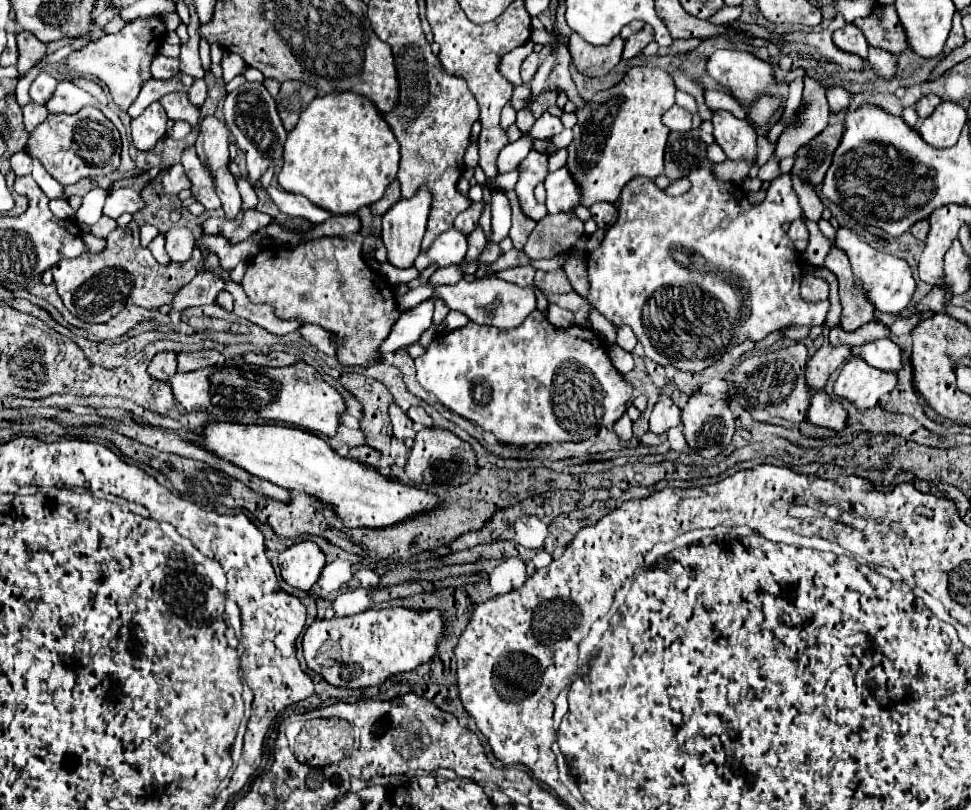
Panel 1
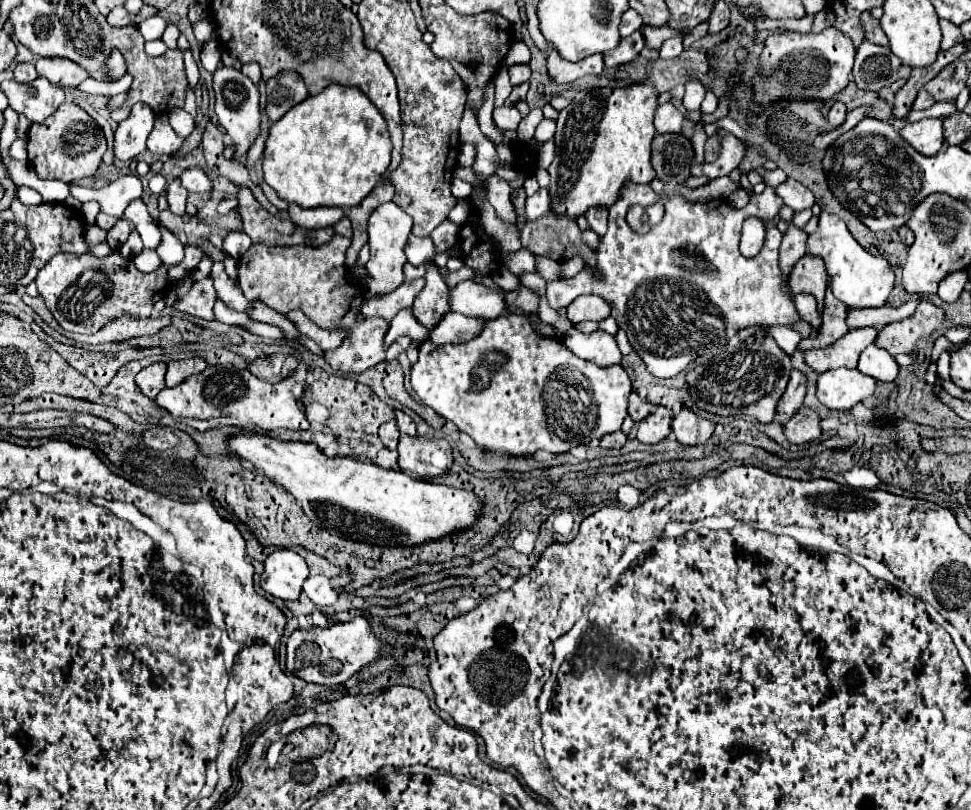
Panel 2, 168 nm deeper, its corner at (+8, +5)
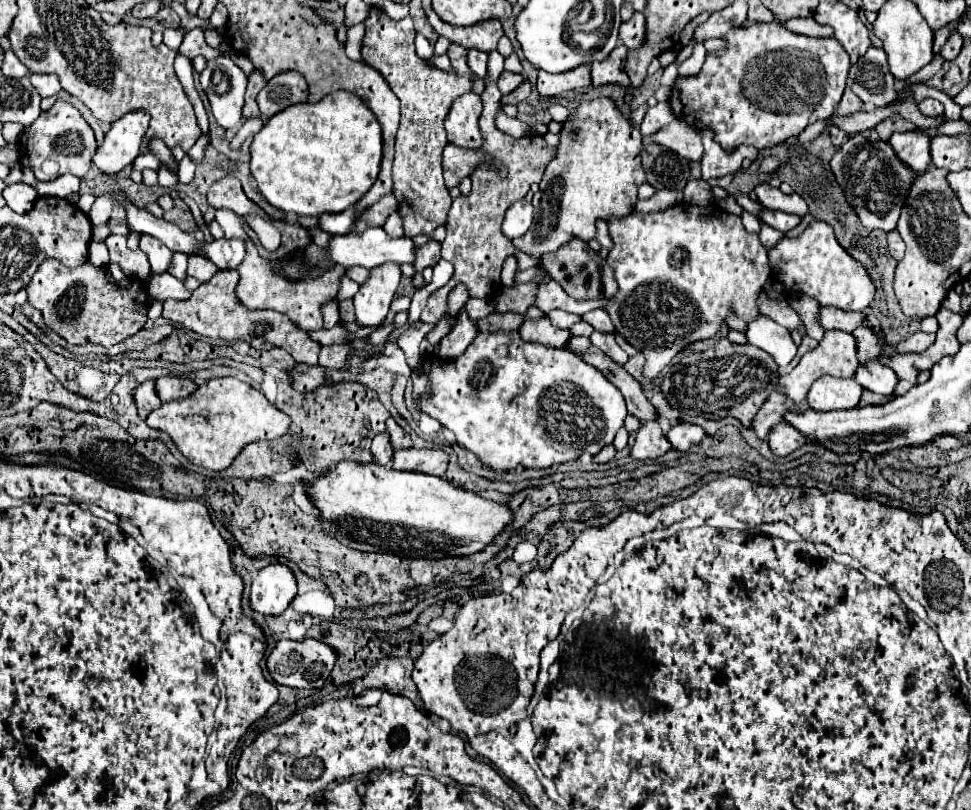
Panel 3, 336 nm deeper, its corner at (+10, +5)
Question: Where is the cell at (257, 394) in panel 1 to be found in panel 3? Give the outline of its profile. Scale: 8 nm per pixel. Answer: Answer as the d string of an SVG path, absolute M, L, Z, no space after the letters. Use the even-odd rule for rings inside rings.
M218 377L198 387L186 399L164 403L160 409L148 415L146 423L156 431L168 433L172 443L192 465L222 471L232 465L236 455L248 443L282 437L288 431L290 417L280 413L260 391L252 389L248 383L234 377Z

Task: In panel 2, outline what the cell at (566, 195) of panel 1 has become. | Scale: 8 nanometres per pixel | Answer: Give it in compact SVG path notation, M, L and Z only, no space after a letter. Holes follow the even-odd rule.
M544 187L526 199L526 215L530 221L536 221L538 217L548 213L550 213L550 191L548 187Z

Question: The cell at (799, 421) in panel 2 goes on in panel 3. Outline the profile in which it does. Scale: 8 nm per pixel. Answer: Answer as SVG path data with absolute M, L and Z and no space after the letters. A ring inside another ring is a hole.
M784 421L774 425L774 429L770 429L770 435L768 435L768 445L772 453L778 457L790 455L792 451L800 449L804 443L806 443L806 437L802 437L802 433L798 433L794 427L786 425Z

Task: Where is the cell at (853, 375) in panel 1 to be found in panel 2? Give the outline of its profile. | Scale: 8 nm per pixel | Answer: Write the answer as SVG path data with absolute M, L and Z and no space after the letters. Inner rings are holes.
M832 369L818 377L818 399L828 409L850 411L856 403L870 397L876 381L858 369Z

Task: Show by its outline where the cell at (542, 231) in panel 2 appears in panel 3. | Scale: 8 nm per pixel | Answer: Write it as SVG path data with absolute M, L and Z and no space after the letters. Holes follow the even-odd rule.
M574 239L568 245L562 245L556 253L544 255L542 265L544 265L546 273L550 275L550 279L558 281L562 285L562 289L570 297L576 297L576 299L602 299L602 297L610 299L610 297L614 297L614 293L618 289L610 265L602 257L598 257L592 249L588 249L588 245L580 239Z

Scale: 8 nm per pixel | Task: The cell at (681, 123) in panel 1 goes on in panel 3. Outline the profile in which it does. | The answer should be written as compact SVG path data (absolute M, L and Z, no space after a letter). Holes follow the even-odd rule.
M658 103L656 107L652 107L652 109L648 109L646 111L646 115L644 115L644 119L642 119L642 123L640 123L640 131L642 131L642 135L644 137L650 137L650 135L654 135L660 127L664 127L664 125L668 125L670 121L674 121L676 117L674 117L674 113L672 113L672 109L670 109L670 103Z

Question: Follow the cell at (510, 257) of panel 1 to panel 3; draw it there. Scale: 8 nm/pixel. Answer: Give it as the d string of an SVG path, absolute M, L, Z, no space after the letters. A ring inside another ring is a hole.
M334 325L332 329L320 329L320 331L314 331L310 333L310 337L314 341L318 341L320 345L334 345L334 343L346 343L346 331L342 329L342 325Z

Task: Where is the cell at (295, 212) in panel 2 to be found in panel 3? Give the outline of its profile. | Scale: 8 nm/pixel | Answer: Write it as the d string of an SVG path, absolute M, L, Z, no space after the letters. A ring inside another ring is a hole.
M346 209L346 213L326 213L320 217L320 229L330 235L346 235L352 231L356 219L358 215L354 209Z

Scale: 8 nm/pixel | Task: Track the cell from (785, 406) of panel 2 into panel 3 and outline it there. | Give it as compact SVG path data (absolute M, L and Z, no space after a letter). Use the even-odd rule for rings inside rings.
M774 391L774 393L770 393L770 397L762 405L762 409L758 409L758 413L754 415L754 421L750 425L758 439L766 439L770 429L772 429L772 425L782 421L782 415L788 411L784 407L784 401L786 401L786 397L782 393Z

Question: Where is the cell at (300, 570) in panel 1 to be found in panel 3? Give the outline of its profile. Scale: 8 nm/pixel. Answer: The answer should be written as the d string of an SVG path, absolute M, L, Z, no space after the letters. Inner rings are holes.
M274 563L254 575L250 609L262 615L280 615L296 597L296 579L286 565Z

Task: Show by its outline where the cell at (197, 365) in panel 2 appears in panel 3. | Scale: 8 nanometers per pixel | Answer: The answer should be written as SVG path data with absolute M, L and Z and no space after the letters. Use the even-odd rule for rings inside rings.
M178 377L156 379L156 393L162 403L188 397L192 391L196 391L196 385L190 379L178 379Z

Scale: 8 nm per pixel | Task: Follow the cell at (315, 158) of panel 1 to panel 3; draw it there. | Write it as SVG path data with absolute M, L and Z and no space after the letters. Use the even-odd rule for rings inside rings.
M334 91L318 103L298 103L270 117L254 135L250 145L250 173L258 183L266 201L286 213L320 217L324 213L340 213L374 185L382 159L382 131L374 113L348 91Z

